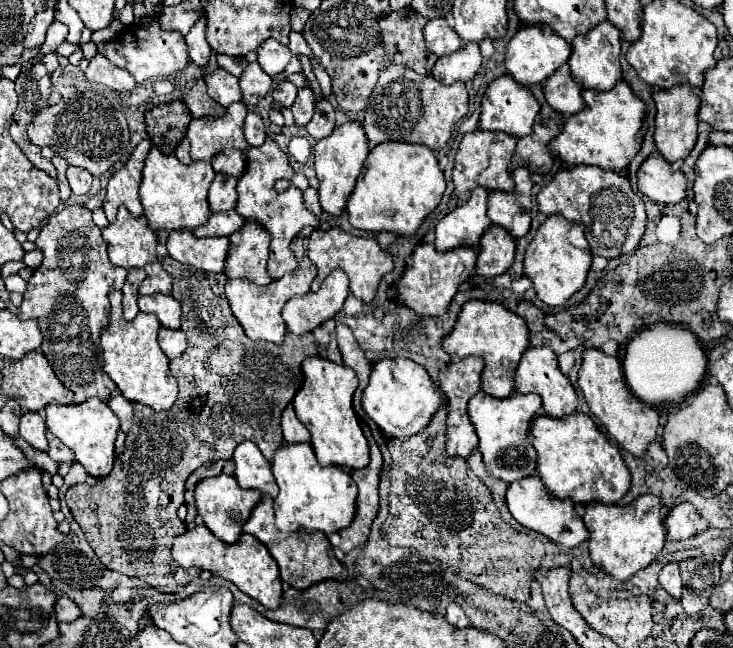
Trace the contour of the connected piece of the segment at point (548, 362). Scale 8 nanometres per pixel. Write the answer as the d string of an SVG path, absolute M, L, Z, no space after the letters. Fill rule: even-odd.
M530 346L518 364L516 370L516 392L528 394L536 392L542 396L542 410L550 418L564 418L576 410L576 392L570 384L570 380L560 372L556 354L550 346Z

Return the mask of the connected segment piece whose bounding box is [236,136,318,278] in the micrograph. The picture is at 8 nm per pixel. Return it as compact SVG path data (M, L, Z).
M270 136L264 140L262 146L246 148L244 156L248 156L248 168L244 170L244 176L238 178L238 184L236 184L236 192L238 192L236 212L246 220L256 220L272 234L268 272L272 278L280 278L286 272L292 272L298 268L298 262L296 262L294 254L290 252L288 244L304 226L318 226L318 218L306 208L302 190L298 190L294 186L290 186L288 190L284 190L280 194L274 190L274 182L278 178L290 180L294 176L294 170L288 164L288 156L278 148L278 144Z

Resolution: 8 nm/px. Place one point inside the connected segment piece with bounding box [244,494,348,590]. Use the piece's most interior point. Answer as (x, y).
(305, 558)

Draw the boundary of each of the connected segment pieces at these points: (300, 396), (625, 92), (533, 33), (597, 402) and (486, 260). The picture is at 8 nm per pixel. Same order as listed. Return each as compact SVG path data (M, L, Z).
M306 356L302 372L304 384L300 386L300 392L296 392L292 406L312 434L312 448L318 462L322 466L338 464L344 468L364 468L368 464L368 442L352 410L352 394L358 386L356 372L324 356Z
M620 80L610 92L584 90L582 98L586 102L584 110L572 114L564 122L562 132L548 144L550 152L564 160L568 166L588 164L612 172L626 170L628 162L640 150L640 128L642 118L646 114L644 102L630 90L630 86L624 80Z
M526 26L520 28L512 40L506 44L506 70L508 74L522 86L532 86L532 84L542 84L558 66L562 66L570 56L570 44L556 36L548 26Z
M596 348L584 350L582 352L582 366L578 372L578 386L588 402L590 412L602 422L602 426L608 430L614 440L628 450L632 456L640 458L646 454L648 446L656 440L656 430L658 430L658 412L638 400L626 380L624 380L624 370L622 364L616 356L608 356Z
M490 226L480 238L480 252L476 260L476 274L484 278L492 278L504 274L512 262L516 252L516 240L502 226Z

